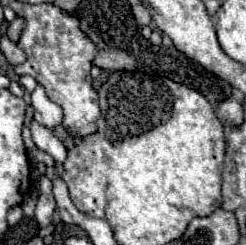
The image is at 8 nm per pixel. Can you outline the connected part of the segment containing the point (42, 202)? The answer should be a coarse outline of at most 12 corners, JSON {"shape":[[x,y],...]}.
{"shape":[[40,180],[36,222],[48,226],[54,214],[52,180]]}

